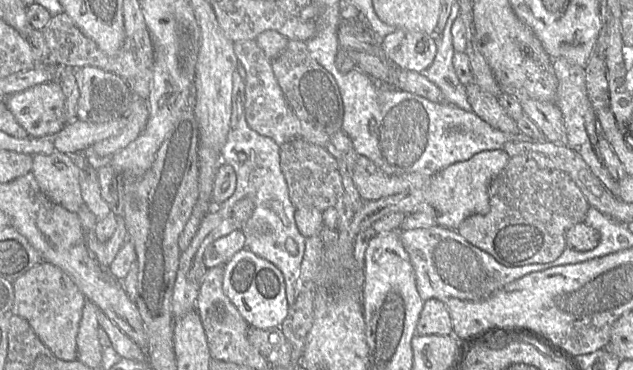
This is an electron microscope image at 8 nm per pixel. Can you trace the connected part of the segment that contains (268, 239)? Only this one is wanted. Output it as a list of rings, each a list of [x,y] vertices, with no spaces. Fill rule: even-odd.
[[[237,69],[233,73],[232,82],[231,119],[227,140],[221,151],[221,159],[223,163],[233,167],[237,184],[233,195],[217,206],[231,208],[245,197],[251,197],[254,200],[254,211],[241,229],[246,238],[245,247],[271,262],[281,271],[284,276],[289,312],[294,303],[295,283],[300,272],[306,238],[300,233],[295,222],[296,208],[290,199],[286,179],[281,169],[280,146],[273,139],[252,130],[247,124],[244,112],[245,86]],[[239,151],[245,153],[245,160],[238,158]],[[288,238],[296,242],[296,254],[287,251],[285,244]]]

